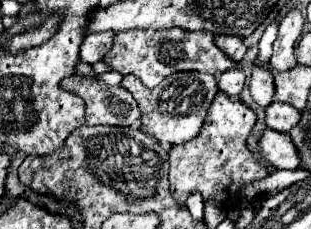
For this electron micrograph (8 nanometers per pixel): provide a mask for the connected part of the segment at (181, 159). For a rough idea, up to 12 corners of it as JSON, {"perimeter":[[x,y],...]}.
{"perimeter":[[217,93],[203,131],[169,151],[169,183],[225,207],[269,175],[257,115]]}

